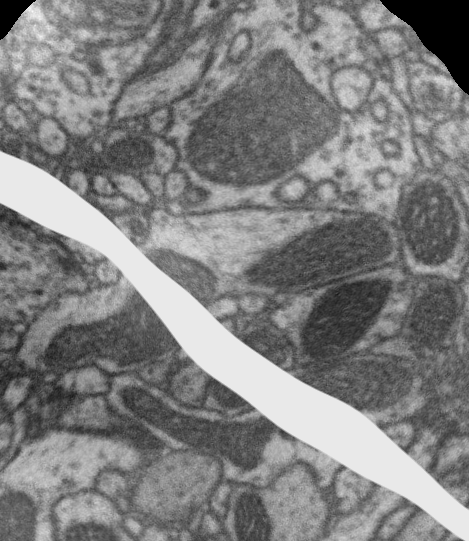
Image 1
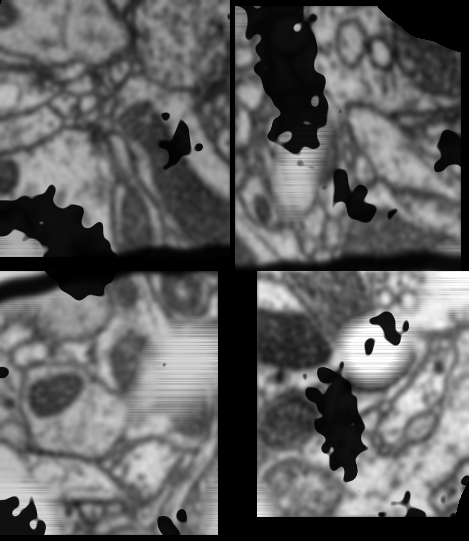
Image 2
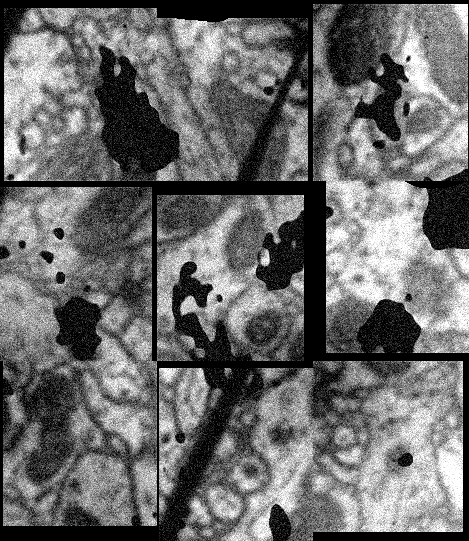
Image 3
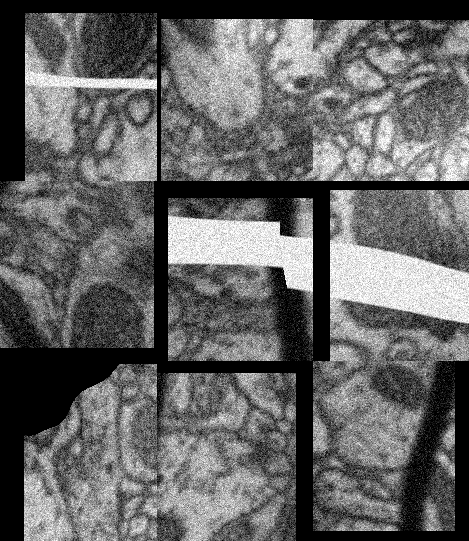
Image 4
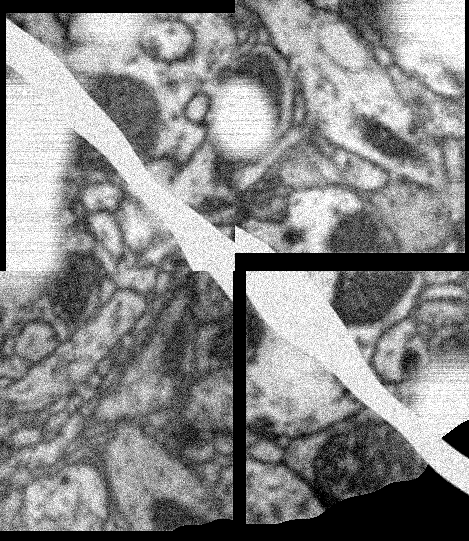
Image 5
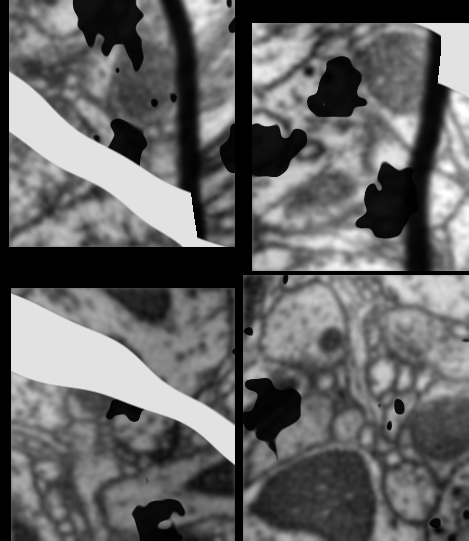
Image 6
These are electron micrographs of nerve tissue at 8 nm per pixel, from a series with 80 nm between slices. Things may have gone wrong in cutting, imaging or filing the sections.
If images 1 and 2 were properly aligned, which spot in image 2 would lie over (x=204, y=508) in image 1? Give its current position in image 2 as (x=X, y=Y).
(x=40, y=332)

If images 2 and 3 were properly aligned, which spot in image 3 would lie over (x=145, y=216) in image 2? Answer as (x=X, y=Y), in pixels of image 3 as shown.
(x=190, y=200)

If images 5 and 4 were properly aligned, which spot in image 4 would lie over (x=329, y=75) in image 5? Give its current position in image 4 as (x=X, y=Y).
(x=38, y=38)

